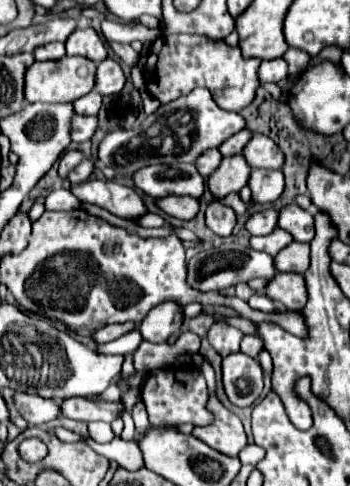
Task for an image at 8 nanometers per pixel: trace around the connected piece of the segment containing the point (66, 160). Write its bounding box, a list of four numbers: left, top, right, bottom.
[58,150,82,180]

